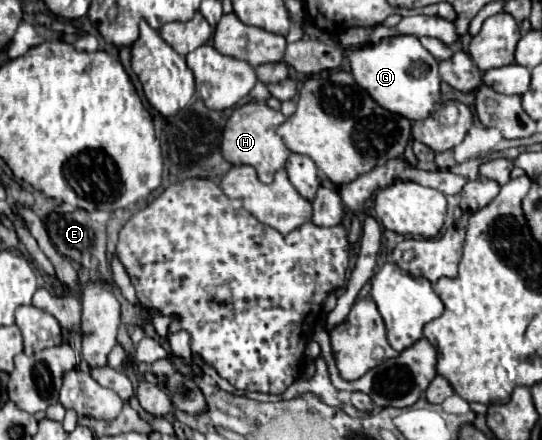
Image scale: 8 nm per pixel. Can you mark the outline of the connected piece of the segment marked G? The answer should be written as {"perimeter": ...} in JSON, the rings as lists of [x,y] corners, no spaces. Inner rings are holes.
{"perimeter":[[[416,36],[386,38],[376,46],[346,50],[352,76],[382,108],[406,116],[408,120],[424,120],[432,114],[440,100],[440,72],[436,58],[420,44]]]}

